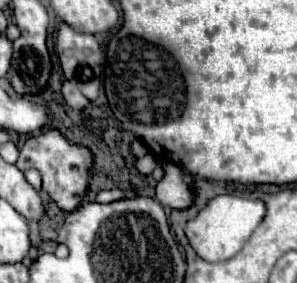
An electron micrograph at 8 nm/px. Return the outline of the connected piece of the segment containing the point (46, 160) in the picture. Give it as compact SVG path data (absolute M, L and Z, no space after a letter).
M46 131L36 137L28 137L24 147L20 149L20 157L16 167L26 171L30 167L38 169L42 175L42 191L54 201L60 209L72 211L80 205L88 187L88 169L92 165L92 153L86 147L70 145L58 131Z

